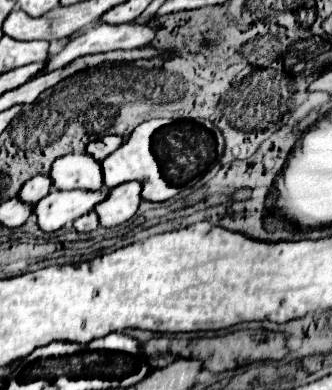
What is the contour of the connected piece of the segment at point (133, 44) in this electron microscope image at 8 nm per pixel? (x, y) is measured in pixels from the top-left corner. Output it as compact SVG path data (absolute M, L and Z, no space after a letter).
M96 25L80 35L74 35L60 53L50 55L44 69L38 75L56 71L70 61L82 57L82 55L94 55L94 53L108 53L116 49L136 49L144 47L152 41L154 29L146 25Z

